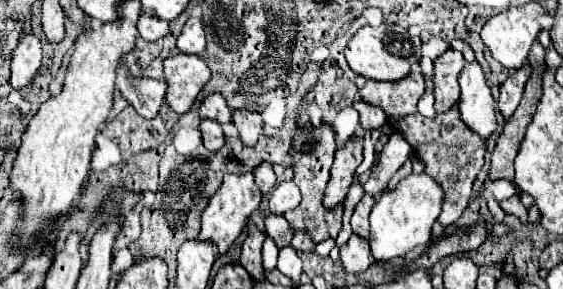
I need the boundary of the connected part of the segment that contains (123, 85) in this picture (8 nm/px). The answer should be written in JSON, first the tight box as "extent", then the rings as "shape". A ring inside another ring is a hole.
{"extent":[117,65,167,119],"shape":[[[121,65],[121,69],[117,71],[117,89],[141,117],[155,119],[155,115],[159,115],[165,103],[167,83],[163,83],[163,79],[157,81],[157,79],[131,77],[127,67]]]}

